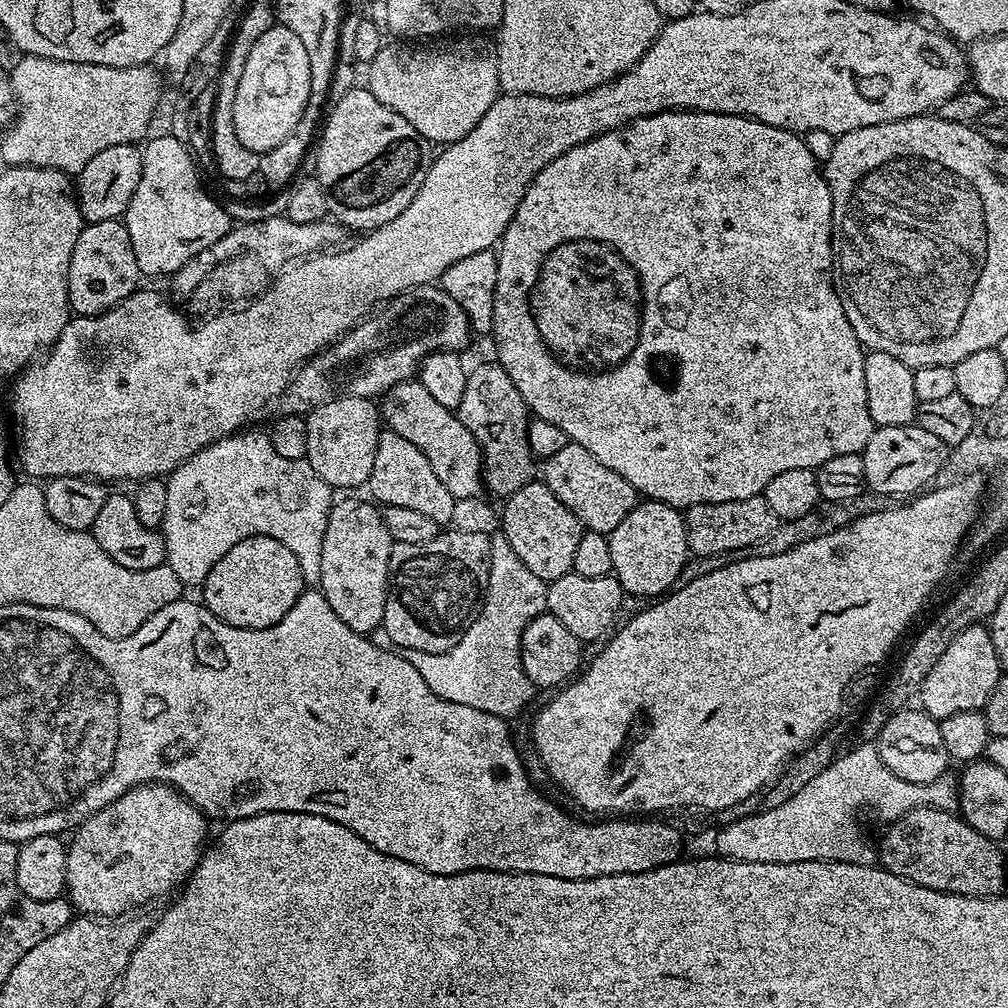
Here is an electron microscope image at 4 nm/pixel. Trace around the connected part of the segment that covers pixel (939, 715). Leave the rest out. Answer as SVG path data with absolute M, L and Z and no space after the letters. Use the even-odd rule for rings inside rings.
M972 624L952 639L950 646L946 646L946 654L942 654L942 658L934 662L934 670L926 674L926 682L922 682L918 693L919 707L938 721L950 718L950 714L981 711L1001 675L991 631L984 624Z

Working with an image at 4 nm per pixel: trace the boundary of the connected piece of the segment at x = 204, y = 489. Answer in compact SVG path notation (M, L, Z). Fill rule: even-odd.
M241 430L198 450L167 477L166 518L162 525L165 561L185 586L200 586L210 574L214 562L238 546L238 542L251 536L269 536L282 542L282 546L298 558L305 585L319 585L322 537L326 534L326 522L334 503L334 489L318 478L307 459L281 458L274 446L270 446L267 431L248 431L252 430Z

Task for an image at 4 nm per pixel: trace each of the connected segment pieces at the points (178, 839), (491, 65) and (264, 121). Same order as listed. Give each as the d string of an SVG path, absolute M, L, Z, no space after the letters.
M140 784L131 788L71 833L72 844L70 840L66 858L67 899L85 917L120 918L131 913L131 908L166 895L171 888L179 889L200 863L200 843L208 832L207 823L204 813L170 784Z
M452 40L449 44L440 43L444 42L385 43L384 48L378 50L378 54L372 59L371 64L367 65L368 81L366 81L366 87L369 92L374 94L374 98L378 98L378 102L390 106L390 110L394 110L394 114L402 114L402 118L406 118L406 122L410 122L410 126L414 126L414 130L418 130L418 134L422 134L422 138L426 138L436 146L447 146L466 138L466 134L470 134L470 130L474 130L474 126L478 126L478 122L482 122L482 114L486 114L486 110L490 110L490 106L495 102L497 96L501 95L501 90L496 53L489 45L487 48L486 45L479 44L476 40Z
M275 24L258 42L250 46L250 54L242 66L242 74L238 78L238 90L234 94L234 134L238 134L238 142L246 150L263 154L274 150L278 142L286 142L290 138L290 130L298 126L298 118L302 118L306 110L307 99L310 98L310 63L306 54L306 46L302 46L302 38L294 34L294 30Z

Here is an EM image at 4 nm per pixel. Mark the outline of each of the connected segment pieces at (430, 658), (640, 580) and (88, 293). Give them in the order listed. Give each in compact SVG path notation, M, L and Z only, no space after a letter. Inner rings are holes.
M503 534L493 535L491 542L484 602L466 634L450 650L438 654L409 648L399 649L399 653L422 674L426 686L438 698L458 702L458 706L474 706L474 710L486 710L486 714L513 718L532 700L534 685L523 669L520 638L527 624L546 612L548 584L538 574L526 570L522 558L514 554Z
M645 499L637 503L636 508L630 510L630 514L626 514L612 532L607 533L607 538L612 571L629 597L663 597L681 579L684 566L690 559L681 509L657 500Z
M123 219L106 222L85 223L80 229L80 237L74 246L74 254L68 267L68 306L76 316L97 316L121 304L131 292L137 291L142 277L138 261L134 258L134 246L130 246L130 234Z

